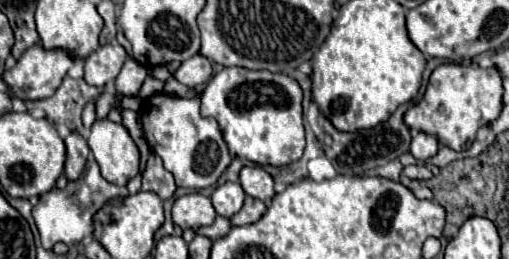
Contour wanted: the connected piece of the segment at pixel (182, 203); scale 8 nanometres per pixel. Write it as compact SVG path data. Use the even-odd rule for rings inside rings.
M187 193L177 197L171 209L173 223L181 229L197 229L203 225L211 225L215 221L215 209L211 199L201 193Z

